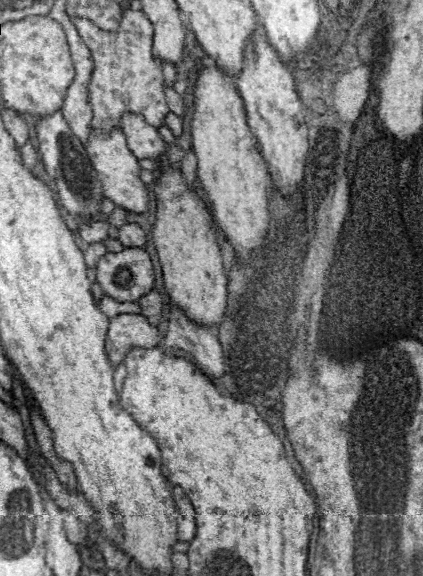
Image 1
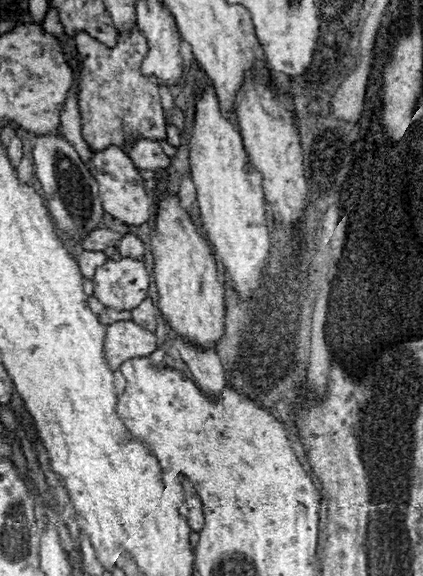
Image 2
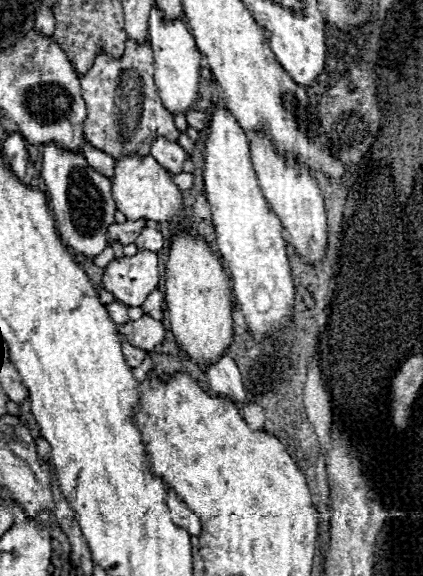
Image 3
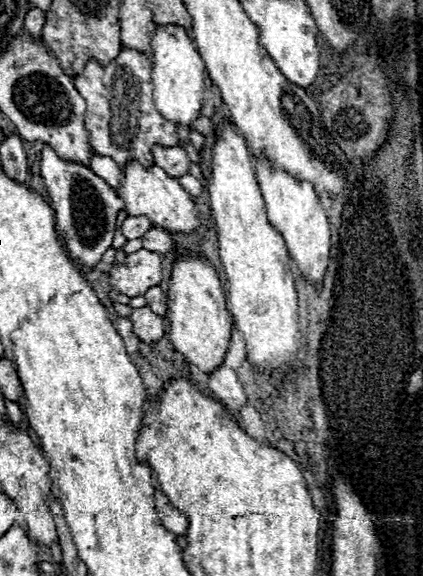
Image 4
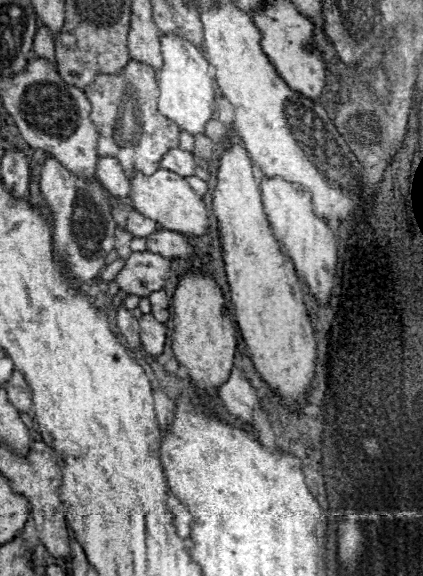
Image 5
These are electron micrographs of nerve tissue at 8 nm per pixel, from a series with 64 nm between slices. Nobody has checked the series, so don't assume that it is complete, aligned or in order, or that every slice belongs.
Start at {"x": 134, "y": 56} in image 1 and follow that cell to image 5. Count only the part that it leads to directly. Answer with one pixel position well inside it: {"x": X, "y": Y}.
{"x": 125, "y": 108}

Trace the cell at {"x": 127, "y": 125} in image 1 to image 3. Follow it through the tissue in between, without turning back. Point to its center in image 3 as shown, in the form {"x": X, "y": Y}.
{"x": 170, "y": 155}

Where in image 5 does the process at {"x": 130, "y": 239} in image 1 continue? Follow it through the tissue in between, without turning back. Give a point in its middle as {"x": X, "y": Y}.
{"x": 172, "y": 245}

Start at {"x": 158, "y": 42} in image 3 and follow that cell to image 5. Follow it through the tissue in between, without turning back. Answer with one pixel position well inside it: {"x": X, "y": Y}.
{"x": 187, "y": 91}

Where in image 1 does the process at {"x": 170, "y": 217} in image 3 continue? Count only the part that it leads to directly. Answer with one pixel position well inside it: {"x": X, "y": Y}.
{"x": 120, "y": 171}

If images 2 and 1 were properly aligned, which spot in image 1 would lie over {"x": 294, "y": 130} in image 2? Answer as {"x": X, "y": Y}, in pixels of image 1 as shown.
{"x": 300, "y": 122}

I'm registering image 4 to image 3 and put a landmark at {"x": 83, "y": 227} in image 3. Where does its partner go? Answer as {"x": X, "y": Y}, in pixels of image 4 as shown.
{"x": 84, "y": 224}

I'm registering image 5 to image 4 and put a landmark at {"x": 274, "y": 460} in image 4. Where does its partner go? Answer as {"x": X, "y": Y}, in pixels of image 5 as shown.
{"x": 277, "y": 457}

